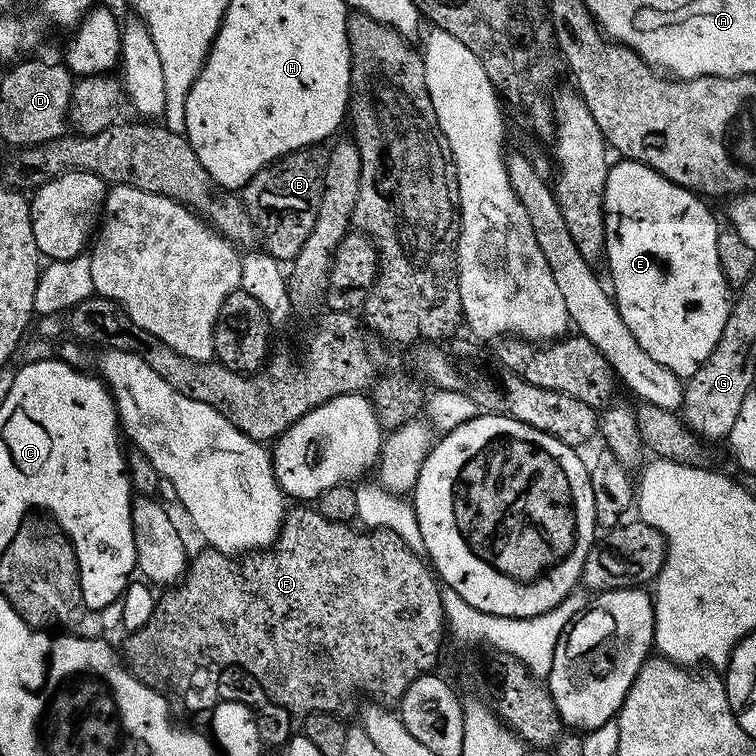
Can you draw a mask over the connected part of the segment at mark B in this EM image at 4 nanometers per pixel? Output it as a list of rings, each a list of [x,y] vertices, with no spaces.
[[[324,146],[299,148],[288,156],[281,156],[268,164],[242,189],[244,209],[250,214],[259,235],[264,235],[264,248],[277,262],[291,262],[302,250],[310,230],[314,230],[314,218],[318,218],[318,206],[324,193],[324,171],[328,165],[329,149]]]

